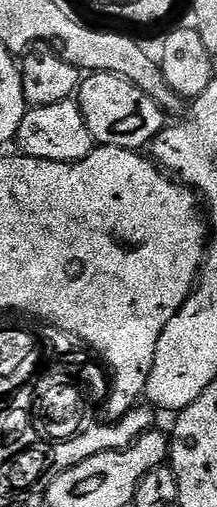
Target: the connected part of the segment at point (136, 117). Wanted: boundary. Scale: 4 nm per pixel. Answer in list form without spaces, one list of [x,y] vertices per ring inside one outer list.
[[[96,70],[87,73],[81,79],[76,91],[76,101],[78,107],[82,109],[84,120],[88,124],[90,133],[102,144],[125,144],[130,148],[142,148],[142,145],[153,143],[154,137],[162,131],[162,127],[167,125],[168,114],[159,106],[148,92],[144,92],[132,82],[132,80],[117,74],[114,71]]]

